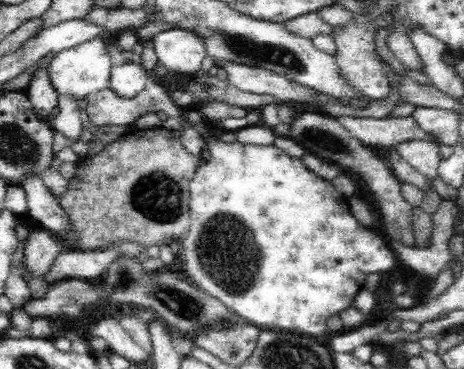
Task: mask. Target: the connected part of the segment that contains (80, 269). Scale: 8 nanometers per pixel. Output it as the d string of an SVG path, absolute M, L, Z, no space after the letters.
M123 243L118 247L106 248L104 251L61 251L52 260L43 280L46 287L61 280L72 278L93 281L100 279L102 273L118 257L134 257L143 252L144 247L132 243Z

